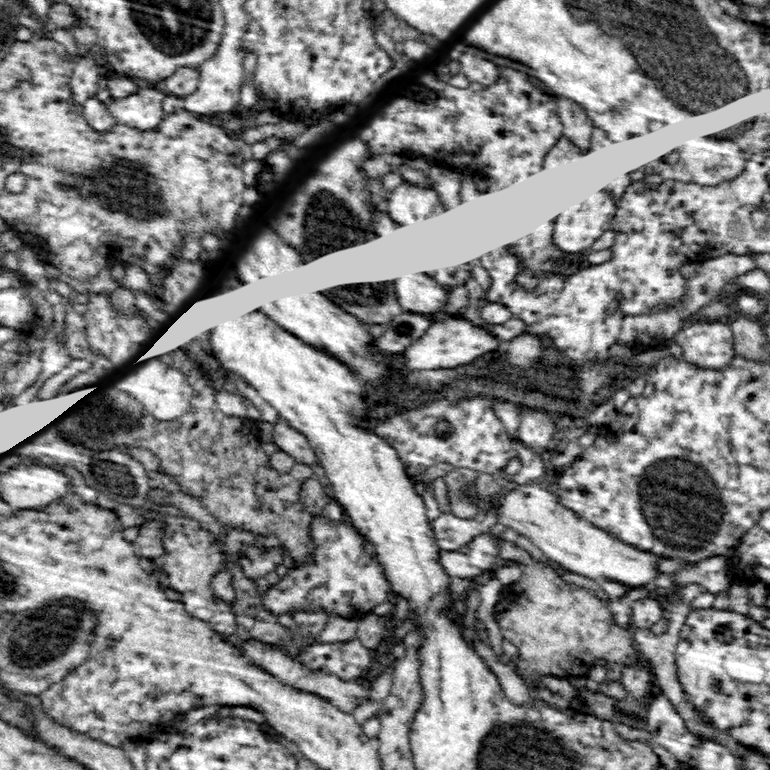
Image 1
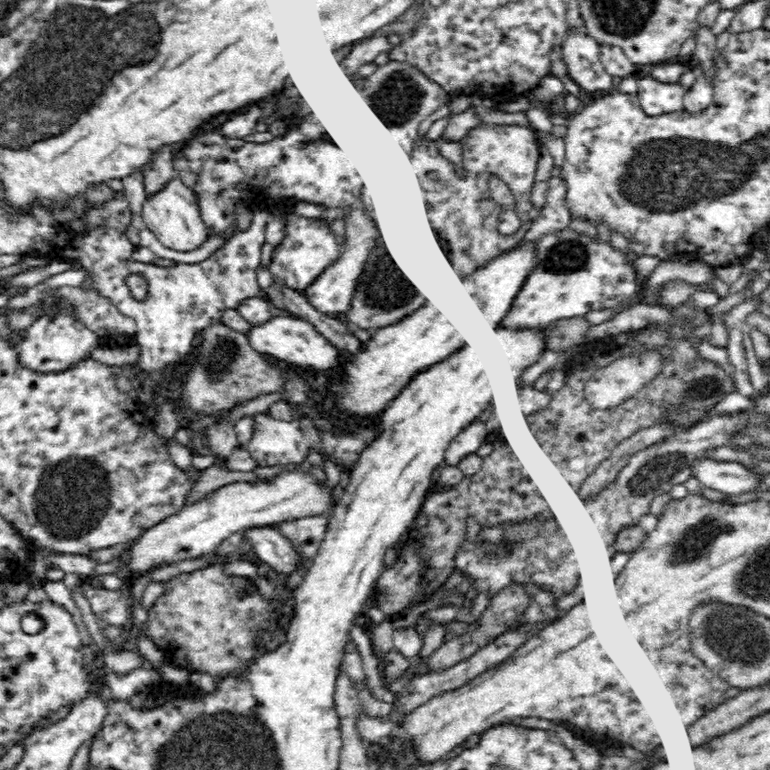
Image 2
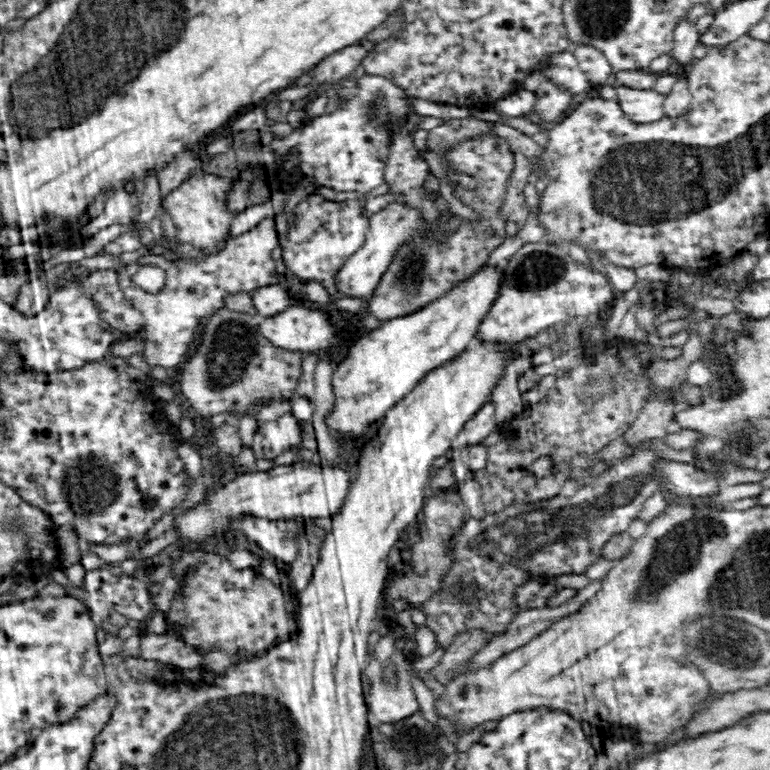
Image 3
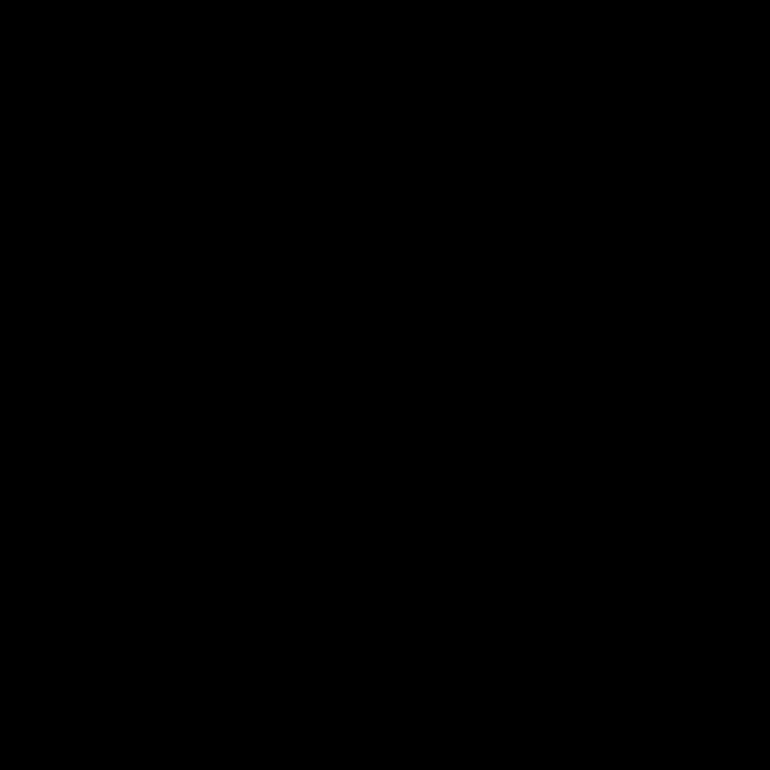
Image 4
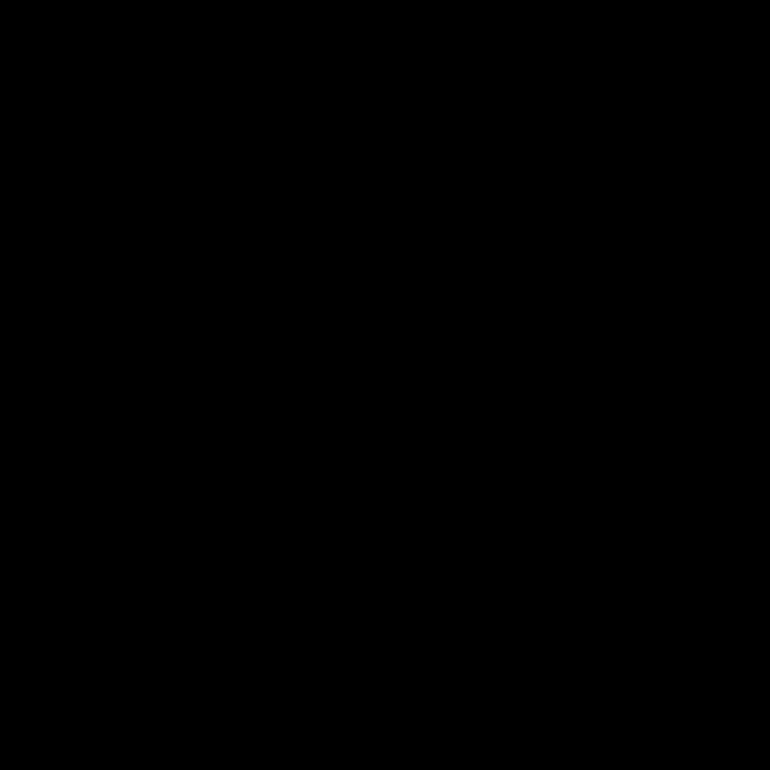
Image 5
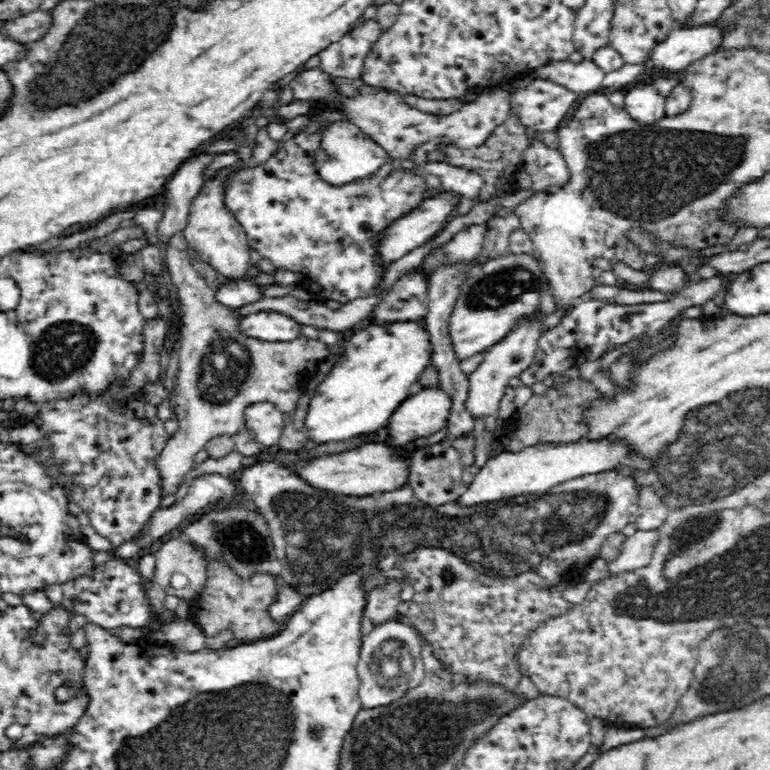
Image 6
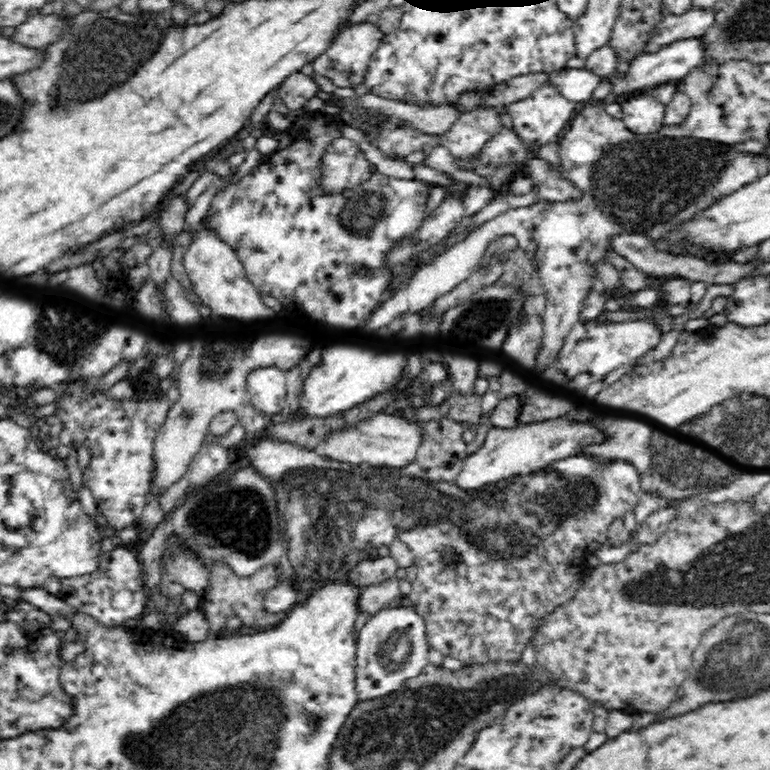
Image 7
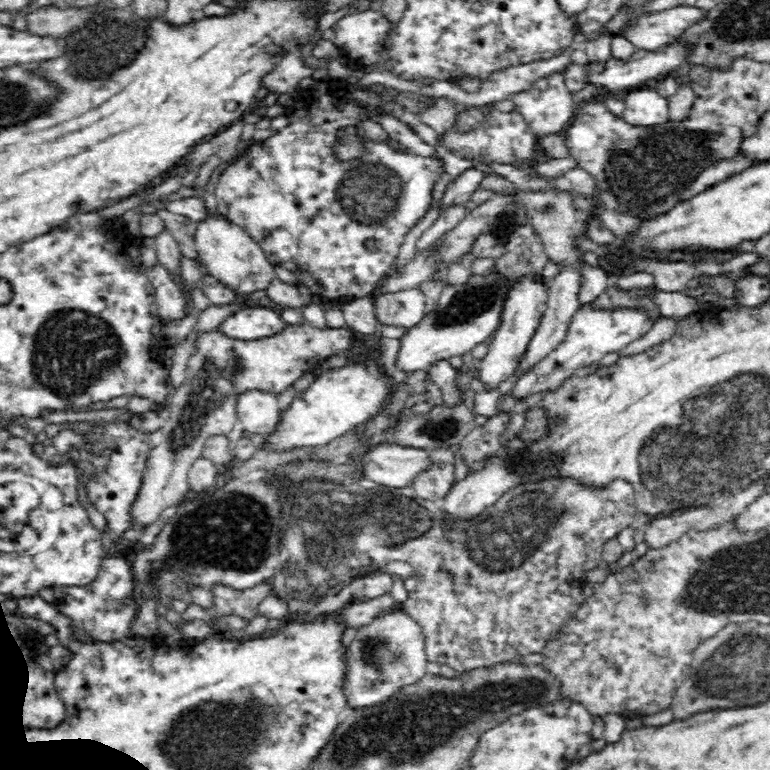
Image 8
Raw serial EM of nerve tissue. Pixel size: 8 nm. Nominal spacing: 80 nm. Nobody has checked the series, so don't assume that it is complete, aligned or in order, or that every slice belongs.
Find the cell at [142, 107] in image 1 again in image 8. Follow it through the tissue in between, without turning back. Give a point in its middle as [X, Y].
[647, 108]

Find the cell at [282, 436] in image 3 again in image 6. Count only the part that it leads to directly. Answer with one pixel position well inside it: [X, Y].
[265, 421]

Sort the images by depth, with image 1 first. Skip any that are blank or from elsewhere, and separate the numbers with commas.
1, 2, 3, 6, 7, 8

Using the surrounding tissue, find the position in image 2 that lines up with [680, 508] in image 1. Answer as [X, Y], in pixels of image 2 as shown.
[72, 502]

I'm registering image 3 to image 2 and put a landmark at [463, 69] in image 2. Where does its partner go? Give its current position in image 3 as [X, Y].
[441, 80]

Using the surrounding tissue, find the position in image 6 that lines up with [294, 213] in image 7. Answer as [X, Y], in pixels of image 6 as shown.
[299, 191]

